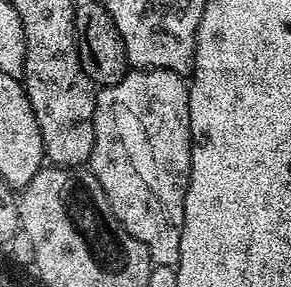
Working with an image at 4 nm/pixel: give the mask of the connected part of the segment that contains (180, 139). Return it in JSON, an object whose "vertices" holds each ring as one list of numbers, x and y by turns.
{"vertices":[[144,68,127,71,120,82,99,87,94,98,94,145,88,168,94,173,96,182,100,182,104,198,108,198,108,206,112,206,112,214,116,214,120,226,124,226,124,230,128,230,128,234,132,234,132,238,136,238,148,250,151,265,177,265,180,258,180,234,184,226,184,198,190,181,190,89,187,81,172,70]]}

